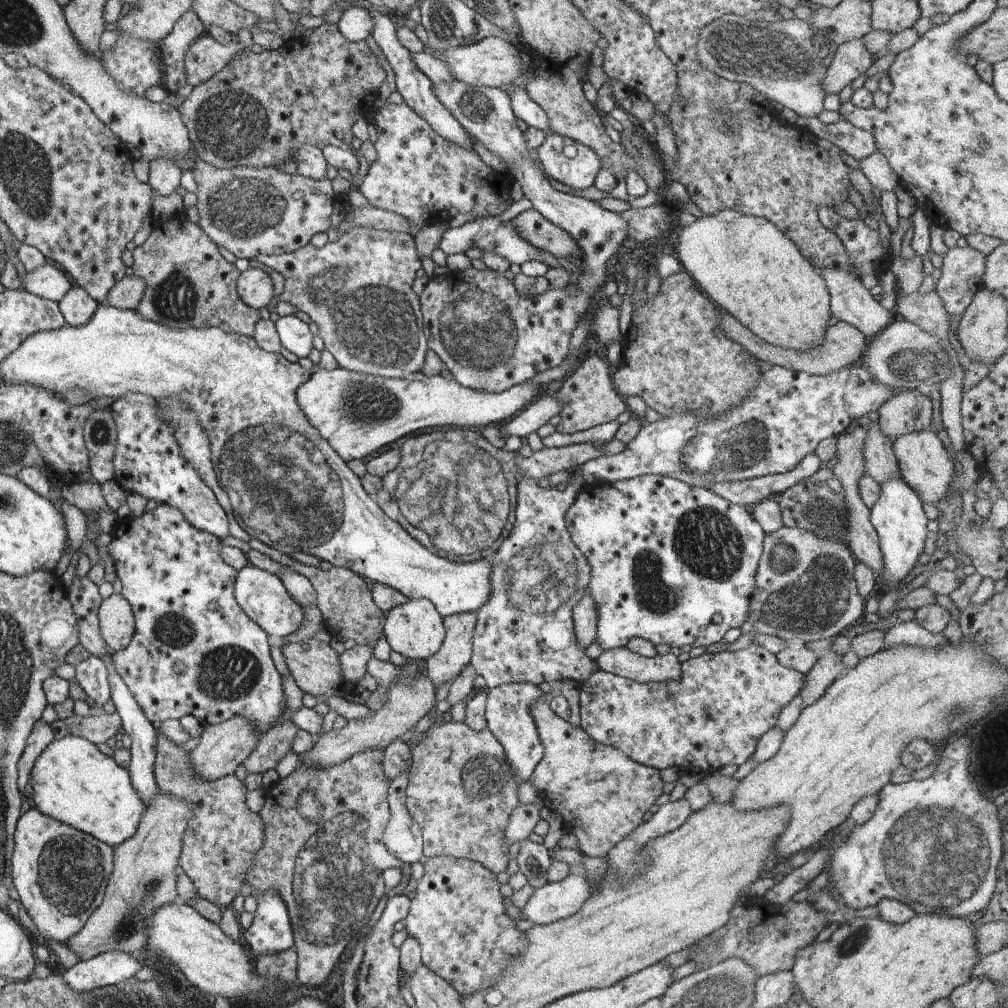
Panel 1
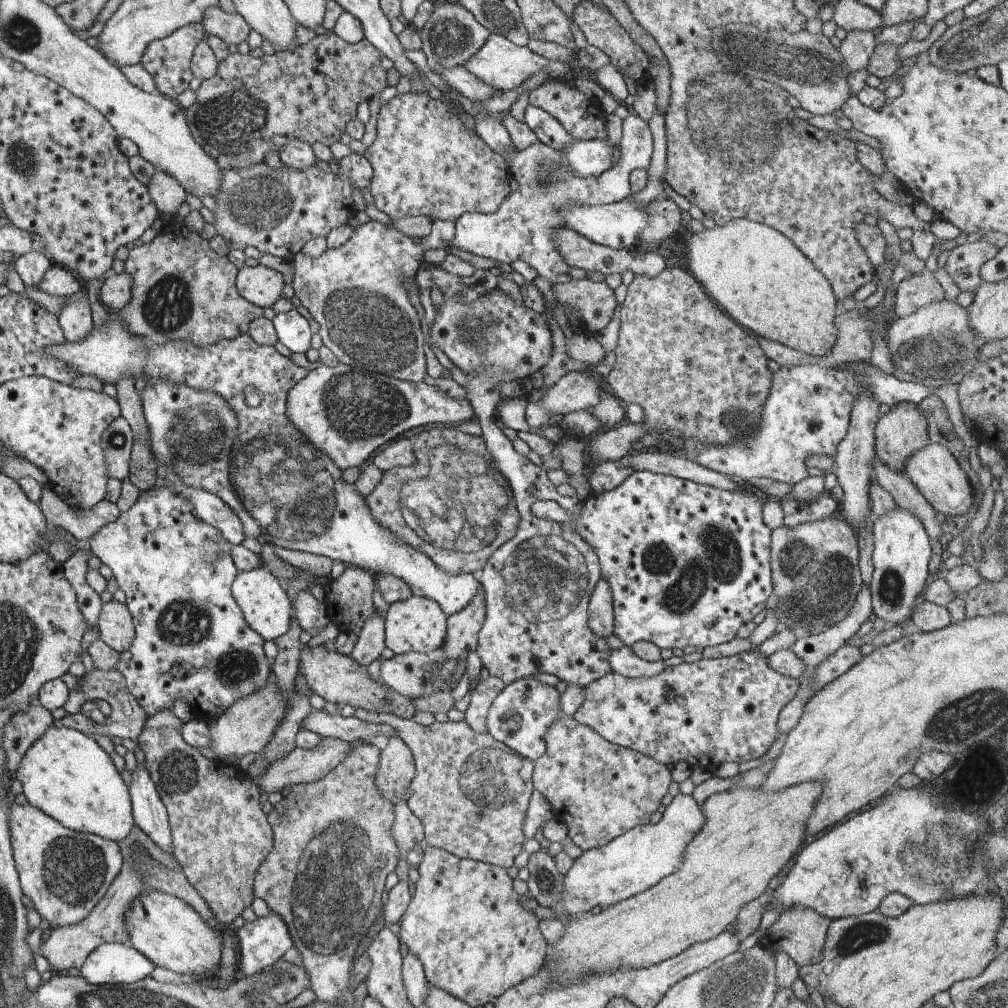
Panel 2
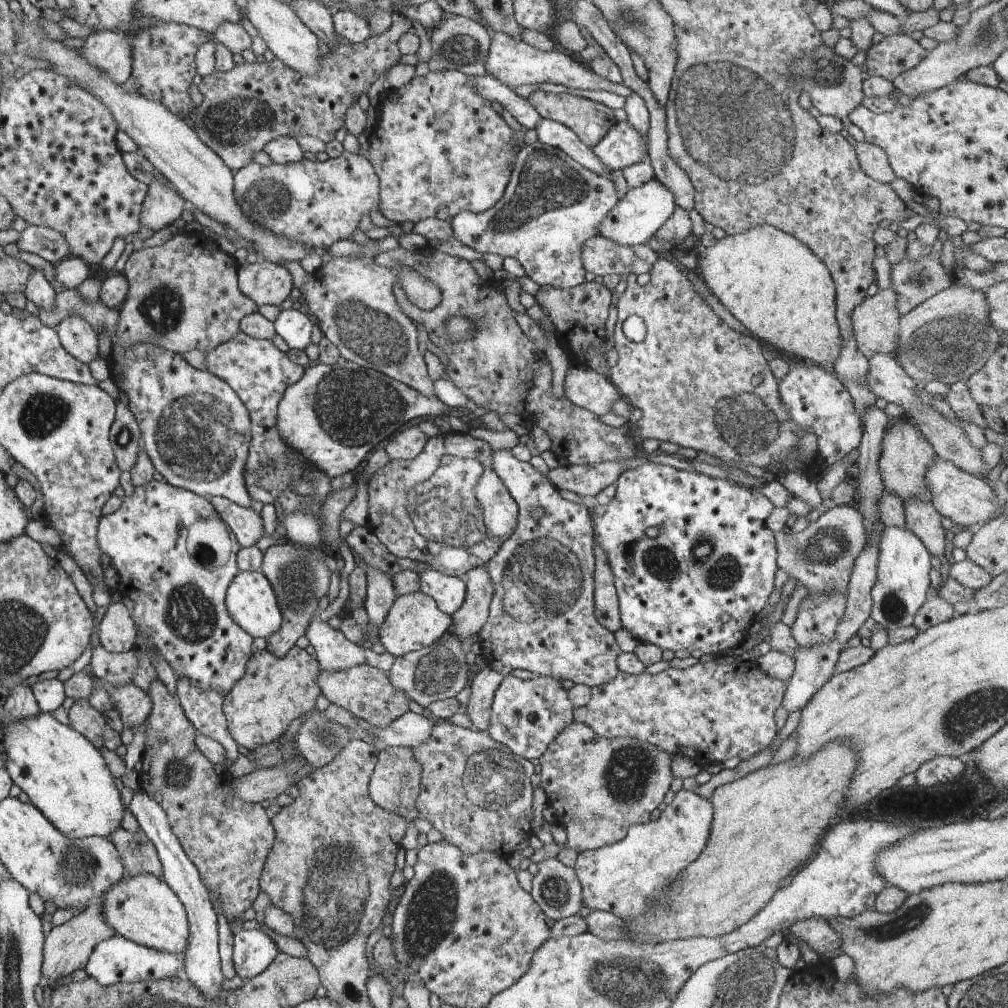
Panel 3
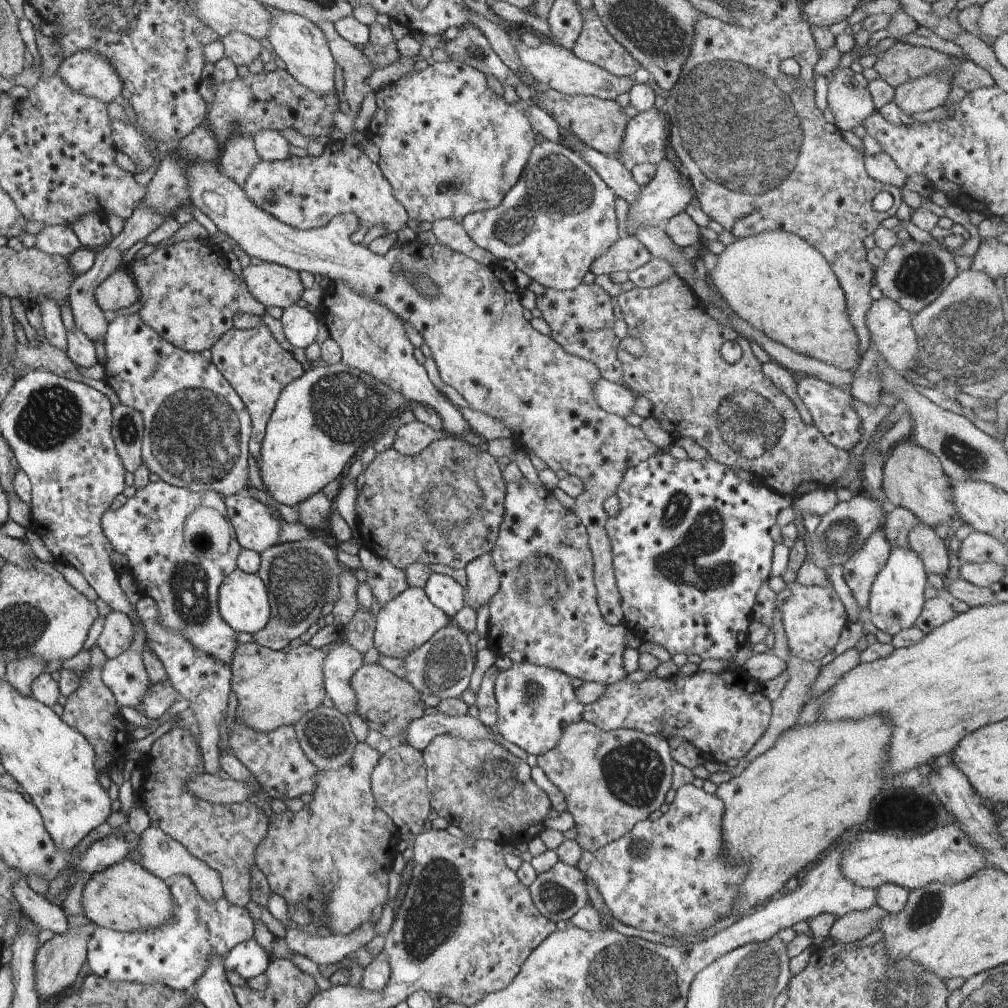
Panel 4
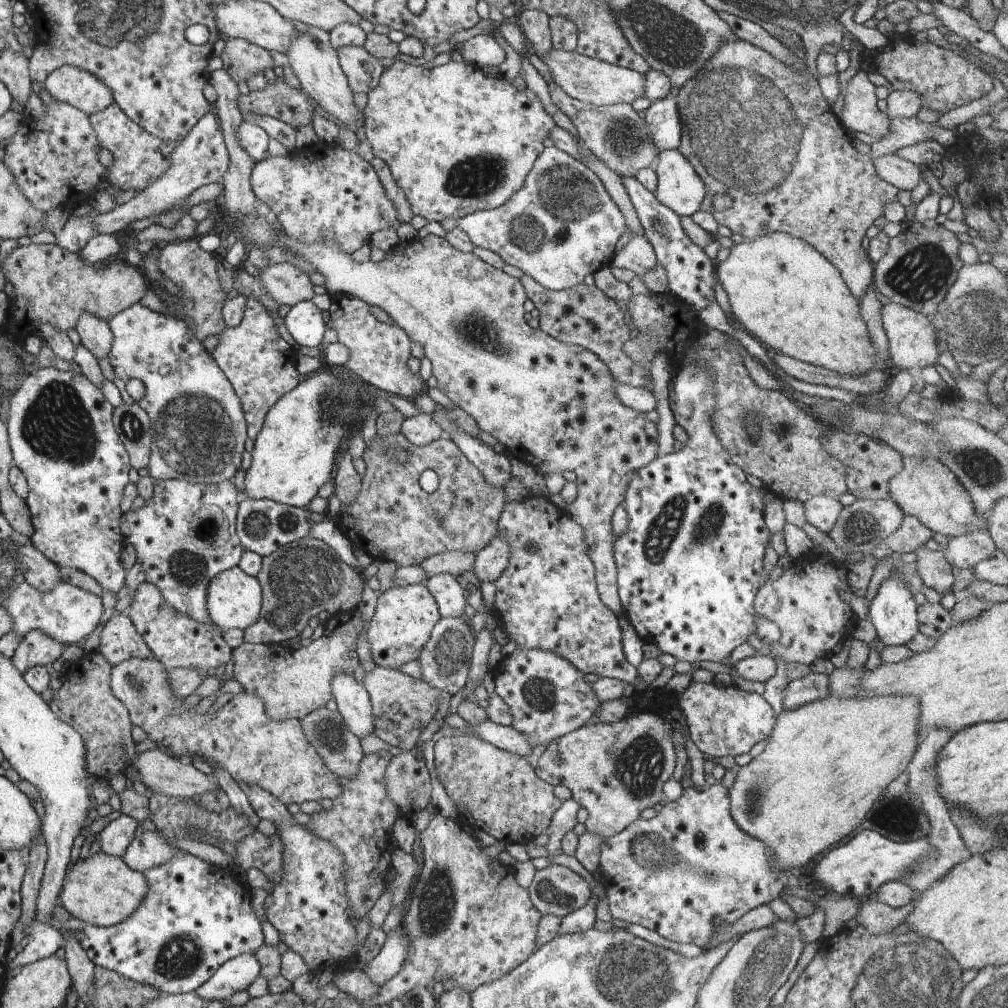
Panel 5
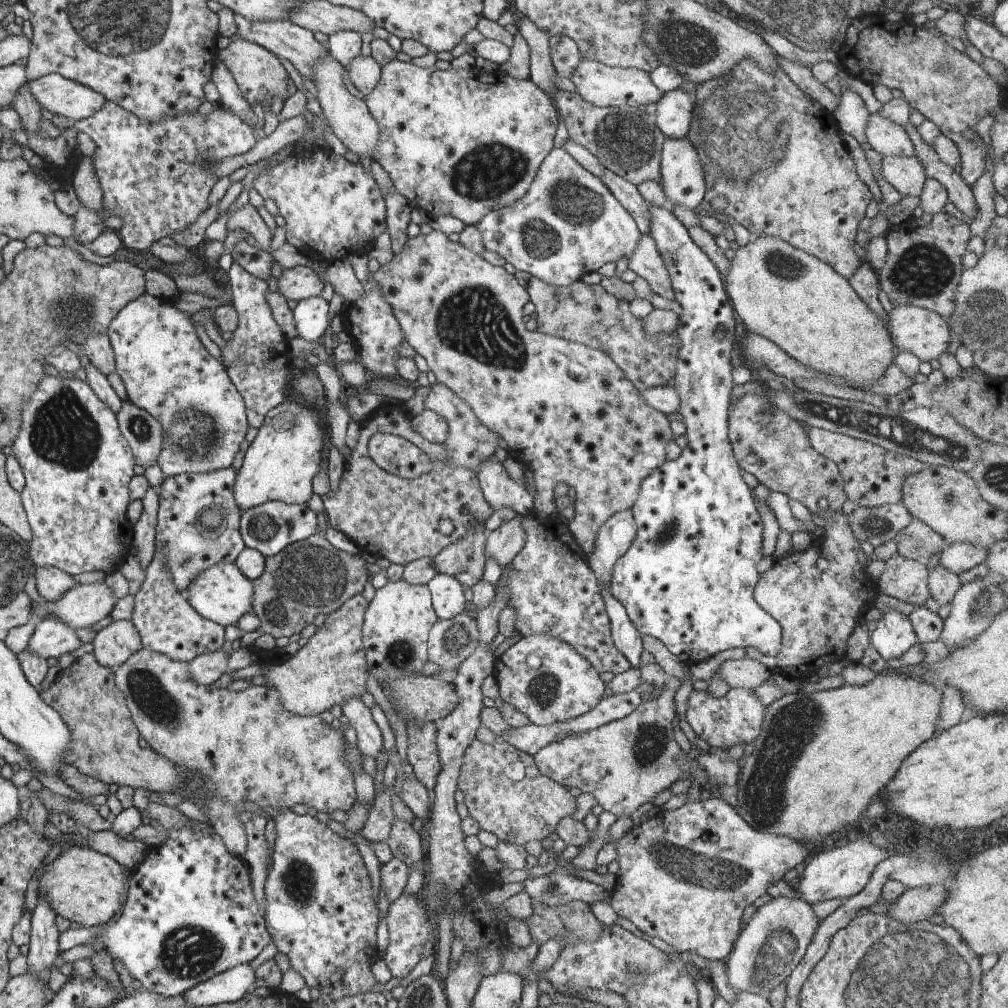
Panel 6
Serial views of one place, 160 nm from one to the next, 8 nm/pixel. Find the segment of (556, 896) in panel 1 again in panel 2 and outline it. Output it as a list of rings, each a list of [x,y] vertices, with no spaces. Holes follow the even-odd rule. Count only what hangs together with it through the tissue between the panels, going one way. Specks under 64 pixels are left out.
[[[679,793],[666,806],[658,824],[649,823],[632,828],[605,846],[583,852],[573,860],[572,868],[565,875],[565,891],[551,907],[556,919],[561,915],[582,915],[595,906],[613,906],[655,886],[662,878],[680,868],[688,842],[702,826],[702,807],[692,796]]]

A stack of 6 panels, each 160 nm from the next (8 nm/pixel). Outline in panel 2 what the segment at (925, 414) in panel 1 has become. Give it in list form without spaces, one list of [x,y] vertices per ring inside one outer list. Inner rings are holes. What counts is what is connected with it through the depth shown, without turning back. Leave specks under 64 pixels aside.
[[[902,402],[879,418],[875,429],[875,455],[876,459],[883,464],[888,464],[892,470],[904,471],[908,458],[912,452],[924,448],[926,444],[931,443],[929,439],[927,418],[922,410],[918,409],[916,403]]]

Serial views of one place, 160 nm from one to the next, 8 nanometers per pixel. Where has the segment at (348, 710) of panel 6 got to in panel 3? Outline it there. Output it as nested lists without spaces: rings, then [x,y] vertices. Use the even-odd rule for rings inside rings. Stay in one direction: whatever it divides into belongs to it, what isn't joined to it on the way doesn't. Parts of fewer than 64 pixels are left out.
[[[319,617],[316,620],[312,620],[312,625],[311,628],[308,628],[306,638],[310,641],[310,645],[316,649],[314,657],[320,662],[320,669],[326,670],[328,673],[341,672],[359,665],[369,665],[388,674],[395,660],[388,652],[375,654],[371,648],[366,648],[365,650],[362,646],[358,646],[357,643],[350,642],[342,632],[332,628],[328,622],[320,620]]]

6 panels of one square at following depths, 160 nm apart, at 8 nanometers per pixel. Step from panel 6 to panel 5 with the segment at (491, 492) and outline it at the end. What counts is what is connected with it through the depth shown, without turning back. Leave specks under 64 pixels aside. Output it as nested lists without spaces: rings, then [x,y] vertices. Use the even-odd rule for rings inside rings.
[[[446,408],[436,410],[431,417],[445,430],[467,459],[481,472],[488,485],[504,490],[510,480],[510,461],[502,452],[496,452],[482,440],[475,439],[458,428],[447,415]]]

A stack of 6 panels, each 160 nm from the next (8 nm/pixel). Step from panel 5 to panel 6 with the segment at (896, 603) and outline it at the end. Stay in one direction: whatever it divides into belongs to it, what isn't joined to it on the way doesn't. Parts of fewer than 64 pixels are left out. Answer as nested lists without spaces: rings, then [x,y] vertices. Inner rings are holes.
[[[897,611],[884,614],[871,636],[871,645],[886,661],[900,660],[917,642],[909,618]]]

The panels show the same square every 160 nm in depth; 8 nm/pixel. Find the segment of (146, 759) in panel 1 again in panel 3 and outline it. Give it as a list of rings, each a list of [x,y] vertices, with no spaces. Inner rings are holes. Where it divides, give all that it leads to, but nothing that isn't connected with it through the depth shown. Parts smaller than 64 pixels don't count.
[[[138,790],[128,808],[138,820],[140,829],[156,848],[163,869],[163,881],[171,886],[171,889],[178,894],[179,900],[186,906],[188,921],[191,926],[191,944],[185,954],[186,964],[183,976],[189,979],[191,984],[196,986],[196,989],[204,992],[208,1000],[224,999],[225,992],[222,989],[222,982],[224,982],[225,977],[221,970],[218,948],[218,912],[215,911],[206,883],[200,877],[199,870],[184,853],[183,846],[171,828],[163,806],[150,793]]]

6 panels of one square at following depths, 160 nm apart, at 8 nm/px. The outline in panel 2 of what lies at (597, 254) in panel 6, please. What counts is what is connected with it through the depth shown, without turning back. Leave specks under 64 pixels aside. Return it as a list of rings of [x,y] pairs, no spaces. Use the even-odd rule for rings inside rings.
[[[631,110],[630,116],[623,120],[623,134],[619,146],[621,147],[620,161],[613,168],[605,171],[596,178],[578,178],[569,170],[568,162],[560,151],[553,150],[543,143],[532,144],[524,151],[516,154],[506,153],[504,158],[510,162],[512,168],[508,168],[510,177],[519,183],[520,188],[512,191],[502,202],[499,210],[494,213],[468,212],[462,214],[456,223],[456,232],[450,247],[464,250],[480,257],[485,257],[496,262],[506,263],[511,266],[514,262],[522,260],[532,266],[539,276],[550,280],[552,285],[565,284],[572,279],[568,274],[570,266],[562,260],[558,252],[558,244],[554,240],[554,234],[558,228],[564,227],[564,218],[559,215],[559,209],[564,204],[590,204],[590,206],[608,205],[624,201],[633,193],[629,182],[630,174],[635,169],[648,168],[653,154],[653,140],[647,122]]]

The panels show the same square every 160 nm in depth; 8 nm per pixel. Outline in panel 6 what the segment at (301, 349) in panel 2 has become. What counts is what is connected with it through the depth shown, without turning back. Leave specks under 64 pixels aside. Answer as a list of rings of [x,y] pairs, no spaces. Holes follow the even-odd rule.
[[[322,296],[311,297],[296,304],[292,310],[298,337],[308,342],[321,342],[326,327],[334,315],[334,304]]]

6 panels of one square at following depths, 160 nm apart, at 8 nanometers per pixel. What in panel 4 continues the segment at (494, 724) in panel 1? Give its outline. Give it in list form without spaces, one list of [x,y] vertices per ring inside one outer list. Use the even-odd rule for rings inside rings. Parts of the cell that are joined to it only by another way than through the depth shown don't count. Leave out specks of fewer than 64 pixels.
[[[524,662],[514,663],[508,669],[500,669],[495,680],[495,699],[499,719],[494,727],[503,740],[516,744],[528,754],[537,756],[544,754],[560,742],[566,727],[583,720],[585,705],[578,700],[575,690],[569,676],[544,665]]]

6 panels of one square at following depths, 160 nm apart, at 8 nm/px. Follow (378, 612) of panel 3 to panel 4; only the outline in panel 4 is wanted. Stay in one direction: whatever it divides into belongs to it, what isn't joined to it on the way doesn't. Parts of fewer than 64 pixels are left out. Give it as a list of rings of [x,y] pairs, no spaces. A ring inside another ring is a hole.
[[[362,546],[359,550],[362,568],[368,573],[368,584],[373,597],[380,606],[400,595],[409,587],[405,569],[394,566],[388,559],[380,557],[376,550]]]

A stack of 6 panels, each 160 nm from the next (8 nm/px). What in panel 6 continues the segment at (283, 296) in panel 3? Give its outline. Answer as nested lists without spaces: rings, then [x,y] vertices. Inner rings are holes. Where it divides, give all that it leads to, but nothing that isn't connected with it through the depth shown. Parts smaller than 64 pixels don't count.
[[[294,266],[284,268],[277,280],[277,290],[286,300],[300,302],[302,300],[316,297],[322,292],[322,274],[312,270],[312,266]]]

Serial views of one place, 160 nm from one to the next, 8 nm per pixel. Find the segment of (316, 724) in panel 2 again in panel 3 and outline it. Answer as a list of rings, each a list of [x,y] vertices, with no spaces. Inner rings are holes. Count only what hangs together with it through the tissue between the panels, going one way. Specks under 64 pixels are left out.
[[[407,711],[388,727],[378,728],[372,725],[372,740],[412,749],[414,746],[428,742],[428,736],[436,725],[434,721],[433,717],[426,718],[423,714]]]

